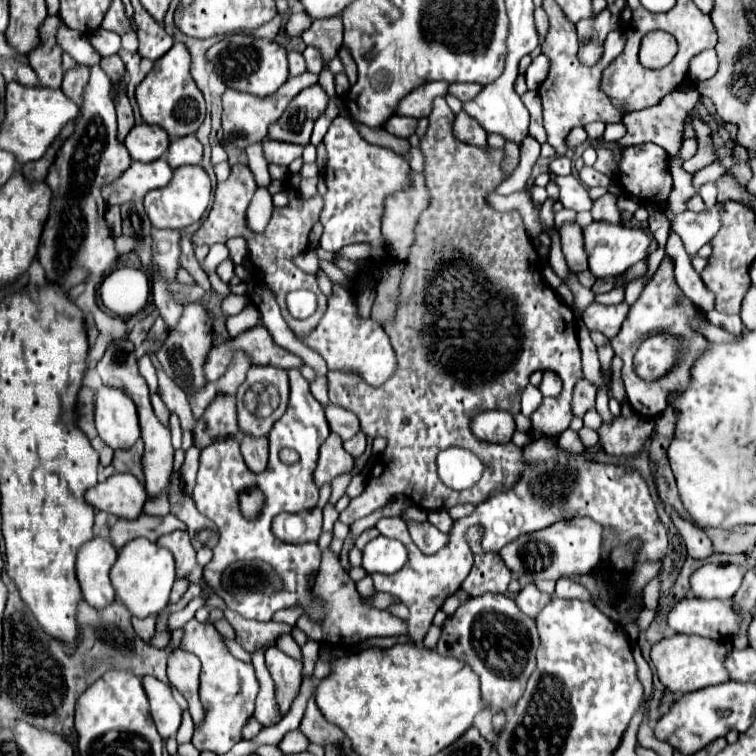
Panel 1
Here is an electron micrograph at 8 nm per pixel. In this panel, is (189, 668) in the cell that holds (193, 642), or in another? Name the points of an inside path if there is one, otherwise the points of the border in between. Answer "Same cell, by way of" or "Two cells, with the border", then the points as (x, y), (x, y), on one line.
Two cells, with the border (179, 647), (196, 655), (201, 662), (199, 699), (203, 706), (204, 717), (203, 722), (196, 726)

